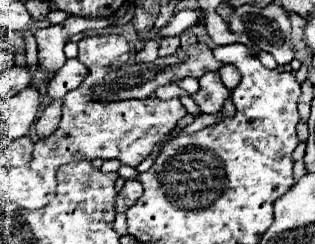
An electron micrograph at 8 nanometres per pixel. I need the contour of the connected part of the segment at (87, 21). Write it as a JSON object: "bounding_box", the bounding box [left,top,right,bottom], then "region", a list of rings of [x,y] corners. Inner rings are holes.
{"bounding_box":[36,16,114,74],"region":[[[70,16],[64,24],[60,26],[50,26],[36,30],[36,42],[38,42],[38,64],[42,70],[54,74],[58,72],[64,62],[64,44],[68,42],[70,36],[84,32],[84,30],[98,30],[98,28],[108,28],[114,24],[114,18],[76,18]]]}

